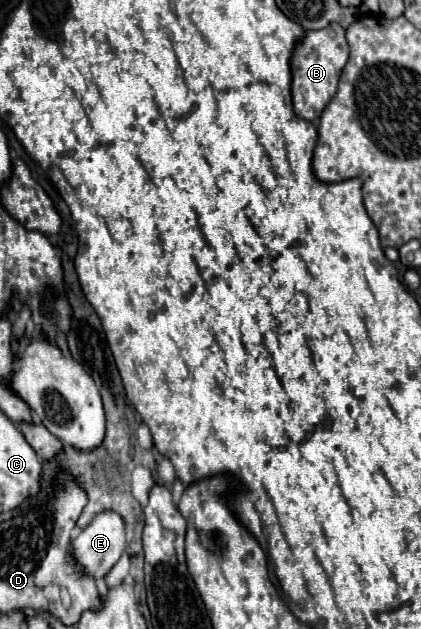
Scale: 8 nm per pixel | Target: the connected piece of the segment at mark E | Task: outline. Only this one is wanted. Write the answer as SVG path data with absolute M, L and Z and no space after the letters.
M115 511L95 515L95 519L73 537L71 549L87 575L95 579L105 577L127 549L123 517Z

